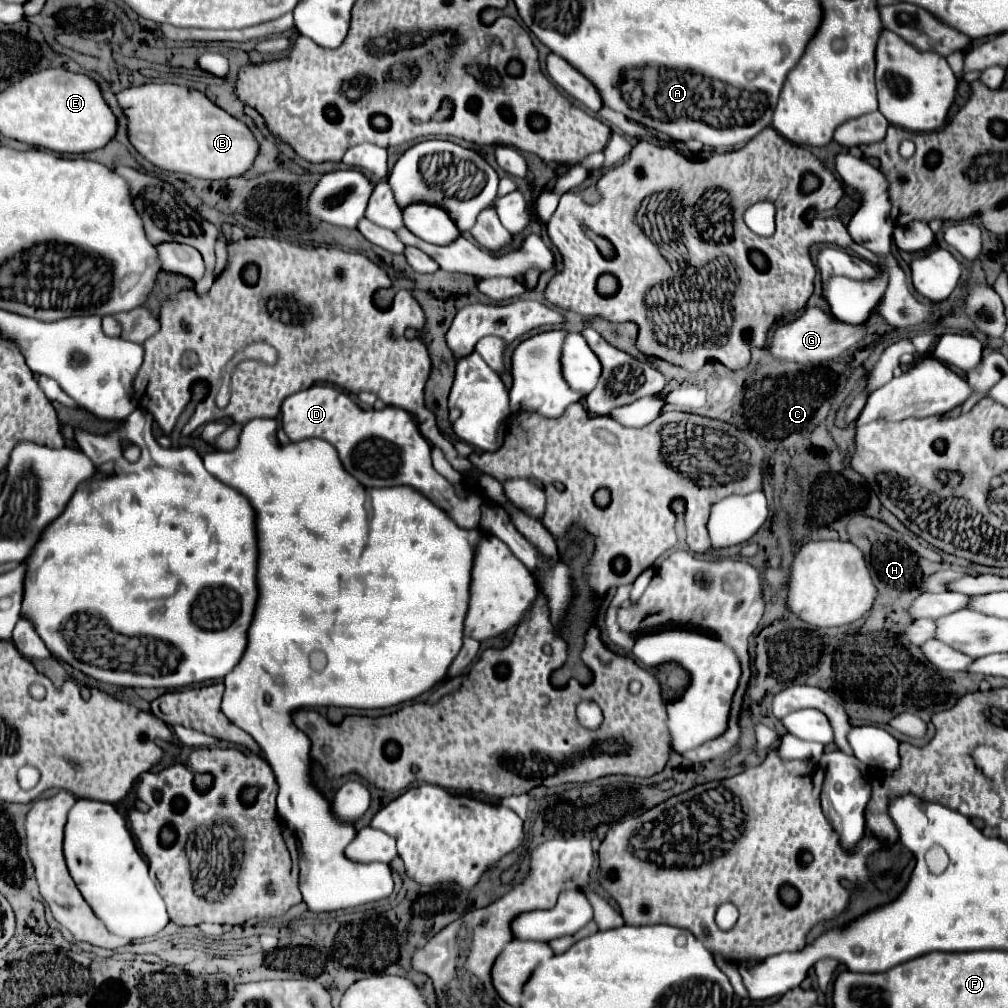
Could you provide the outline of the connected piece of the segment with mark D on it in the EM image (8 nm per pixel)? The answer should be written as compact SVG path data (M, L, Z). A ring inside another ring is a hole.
M312 385L304 391L298 391L296 395L290 395L282 403L282 429L290 437L290 441L304 441L304 439L324 439L338 451L338 457L346 471L350 471L352 477L356 477L364 487L394 487L394 485L410 485L422 495L426 495L434 505L438 505L458 527L462 529L478 529L480 527L480 505L482 499L478 495L468 495L466 499L460 499L454 491L454 487L434 471L432 467L432 447L422 437L422 433L416 427L414 417L398 407L386 407L382 411L362 411L358 405L342 391L330 387L330 385Z

